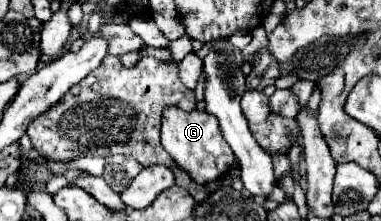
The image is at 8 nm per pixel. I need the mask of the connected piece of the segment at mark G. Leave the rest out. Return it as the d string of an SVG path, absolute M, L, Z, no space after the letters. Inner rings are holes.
M166 106L162 116L162 146L176 160L176 164L184 168L200 184L218 180L236 162L234 154L230 152L230 146L226 144L226 140L222 140L218 118L208 114L206 110L186 112L178 106Z

